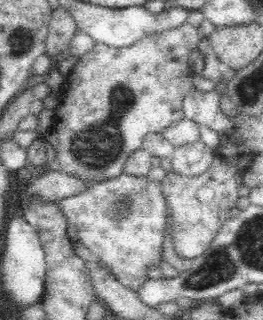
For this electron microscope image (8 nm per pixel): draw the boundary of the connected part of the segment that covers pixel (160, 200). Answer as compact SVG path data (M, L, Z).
M121 173L115 178L95 183L83 192L63 198L56 203L58 203L60 213L67 219L68 226L76 228L78 240L89 249L95 259L107 264L121 285L133 291L139 291L149 279L147 270L151 266L159 267L161 264L165 228L167 228L167 210L170 210L167 199L162 193L161 182L153 181L146 176Z

